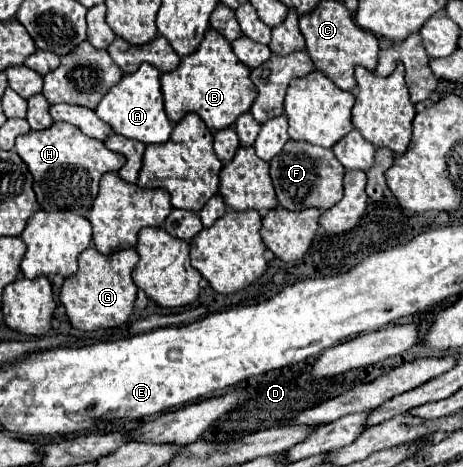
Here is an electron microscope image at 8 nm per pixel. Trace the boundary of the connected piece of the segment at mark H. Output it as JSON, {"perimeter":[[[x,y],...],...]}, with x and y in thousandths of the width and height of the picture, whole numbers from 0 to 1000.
{"perimeter":[[[121,259],[95,281],[65,281],[39,293],[35,323],[73,379],[73,413],[95,452],[190,452],[212,418],[216,379],[233,366],[255,366],[272,345],[263,332],[229,319],[220,302],[203,302],[160,276],[160,268],[143,268],[143,259]]]}

